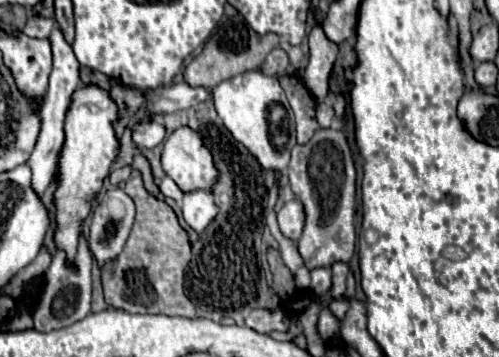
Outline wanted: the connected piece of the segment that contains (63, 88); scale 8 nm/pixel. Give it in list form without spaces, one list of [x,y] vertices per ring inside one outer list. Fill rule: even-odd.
[[[54,27],[48,39],[50,39],[50,45],[52,45],[52,71],[50,71],[46,99],[44,99],[44,105],[42,105],[42,111],[40,111],[40,115],[42,115],[42,129],[40,129],[36,147],[34,147],[32,157],[30,157],[30,167],[34,171],[32,187],[34,187],[34,191],[38,191],[38,195],[42,195],[46,191],[48,183],[54,177],[54,171],[56,171],[56,165],[58,165],[58,157],[60,157],[60,151],[62,151],[62,145],[64,145],[66,113],[70,109],[72,95],[78,89],[78,85],[80,85],[80,63],[74,57],[72,47],[66,43],[66,39],[62,35],[62,29]]]

